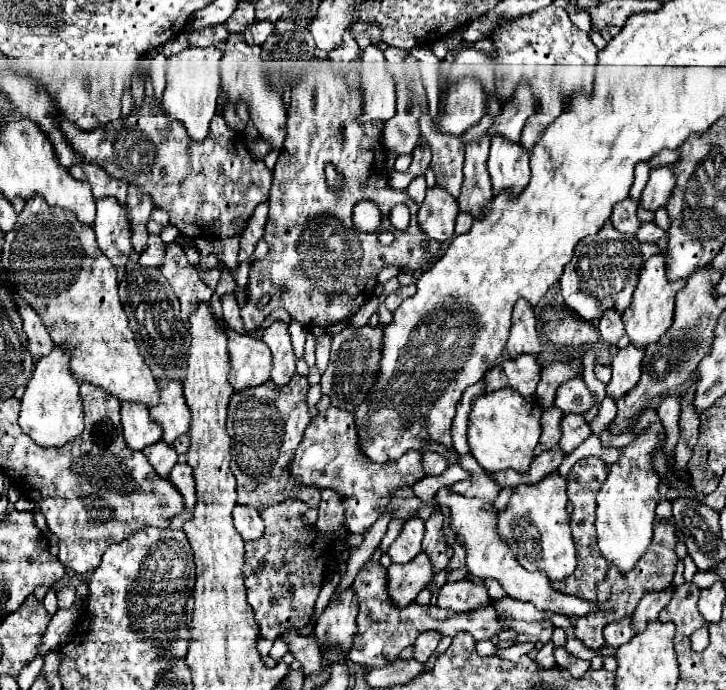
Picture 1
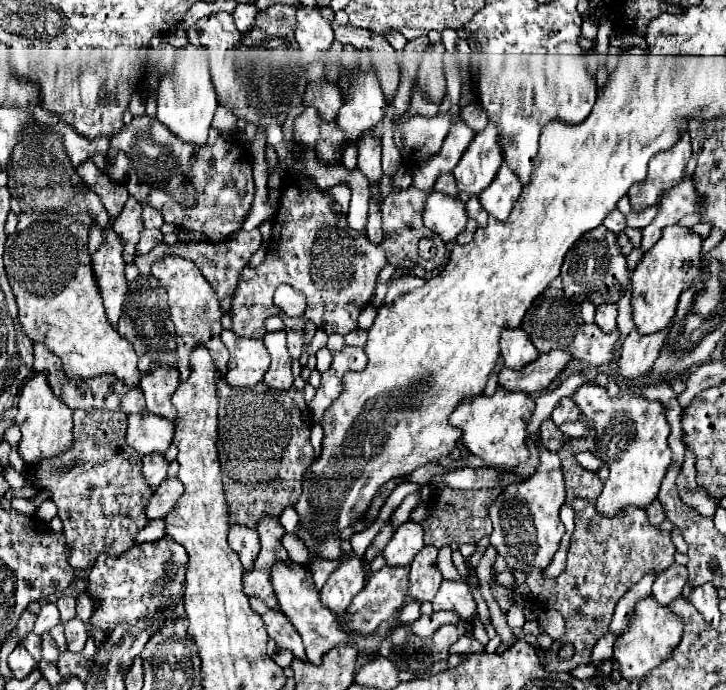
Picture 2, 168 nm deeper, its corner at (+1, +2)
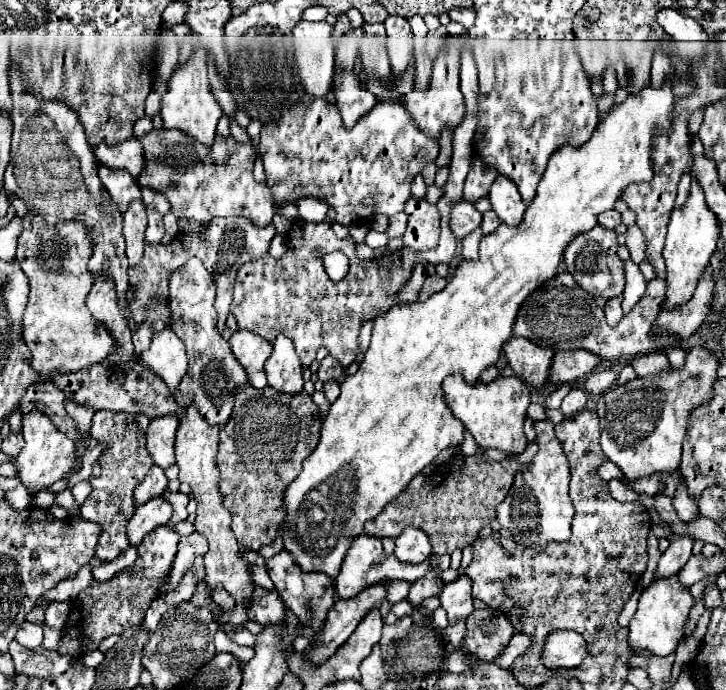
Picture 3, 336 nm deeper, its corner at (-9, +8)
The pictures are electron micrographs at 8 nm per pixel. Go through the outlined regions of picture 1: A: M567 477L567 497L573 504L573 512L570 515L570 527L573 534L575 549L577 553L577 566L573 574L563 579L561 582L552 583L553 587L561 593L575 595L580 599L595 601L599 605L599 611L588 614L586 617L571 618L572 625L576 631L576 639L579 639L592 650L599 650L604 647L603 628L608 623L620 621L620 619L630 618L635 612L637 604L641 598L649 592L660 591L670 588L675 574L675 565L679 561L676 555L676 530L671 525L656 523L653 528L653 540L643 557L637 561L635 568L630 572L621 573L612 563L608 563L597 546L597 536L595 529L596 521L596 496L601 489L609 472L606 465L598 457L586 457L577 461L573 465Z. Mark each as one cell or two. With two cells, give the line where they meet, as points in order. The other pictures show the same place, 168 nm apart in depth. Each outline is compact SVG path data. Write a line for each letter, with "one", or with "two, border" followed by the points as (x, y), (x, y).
A: one

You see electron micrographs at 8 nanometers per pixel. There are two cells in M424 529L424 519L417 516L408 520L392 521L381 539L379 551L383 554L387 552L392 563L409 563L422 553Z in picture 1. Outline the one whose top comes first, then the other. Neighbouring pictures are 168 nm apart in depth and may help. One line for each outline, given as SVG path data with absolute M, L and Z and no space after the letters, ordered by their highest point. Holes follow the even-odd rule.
M413 516L406 520L401 532L386 551L391 557L392 563L409 563L411 559L422 553L424 529L424 519Z
M396 520L390 522L390 525L388 525L388 529L385 532L383 539L381 539L381 544L379 545L379 551L381 551L381 553L386 553L386 551L389 549L389 546L391 545L391 542L393 542L399 535L403 524L405 523L406 520Z

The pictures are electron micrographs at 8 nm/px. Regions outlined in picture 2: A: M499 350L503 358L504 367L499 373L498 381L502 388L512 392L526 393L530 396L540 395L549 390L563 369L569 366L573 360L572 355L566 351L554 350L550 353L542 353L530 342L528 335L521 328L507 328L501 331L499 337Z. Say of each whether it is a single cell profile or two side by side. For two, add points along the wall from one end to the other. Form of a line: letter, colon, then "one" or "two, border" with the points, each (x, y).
A: two, border (541, 354), (519, 370), (504, 366)

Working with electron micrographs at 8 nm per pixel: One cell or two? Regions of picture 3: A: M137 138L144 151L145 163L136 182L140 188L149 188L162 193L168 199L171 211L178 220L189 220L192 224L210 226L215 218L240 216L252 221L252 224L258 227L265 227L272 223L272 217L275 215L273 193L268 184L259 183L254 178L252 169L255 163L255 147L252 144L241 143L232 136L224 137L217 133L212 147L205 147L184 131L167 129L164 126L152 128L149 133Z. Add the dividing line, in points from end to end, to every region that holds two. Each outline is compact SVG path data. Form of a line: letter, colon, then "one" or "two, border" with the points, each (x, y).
A: one

